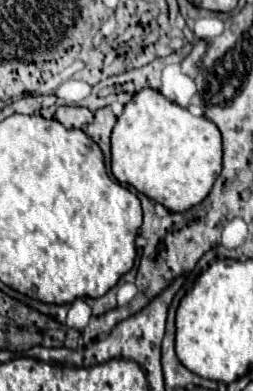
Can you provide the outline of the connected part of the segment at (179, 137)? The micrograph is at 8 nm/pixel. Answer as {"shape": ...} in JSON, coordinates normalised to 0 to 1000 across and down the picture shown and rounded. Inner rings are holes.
{"shape":[[[561,225],[490,271],[443,332],[443,445],[672,542],[791,522],[877,435],[877,343],[814,297],[759,297],[601,225]]]}

